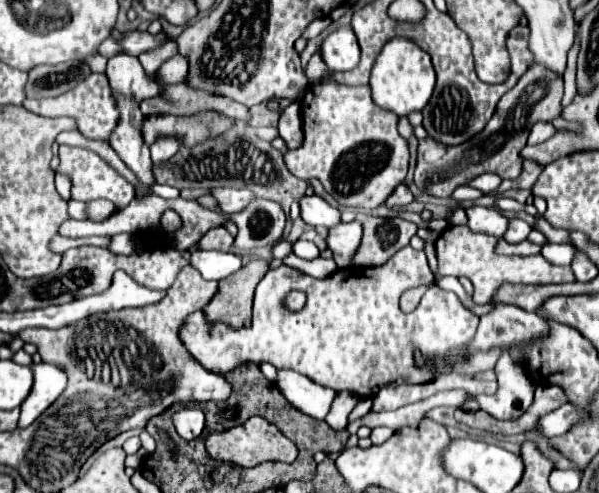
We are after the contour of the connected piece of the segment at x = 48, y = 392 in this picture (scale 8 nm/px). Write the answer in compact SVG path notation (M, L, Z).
M33 363L33 387L21 405L19 427L29 427L65 389L67 375L49 363Z

